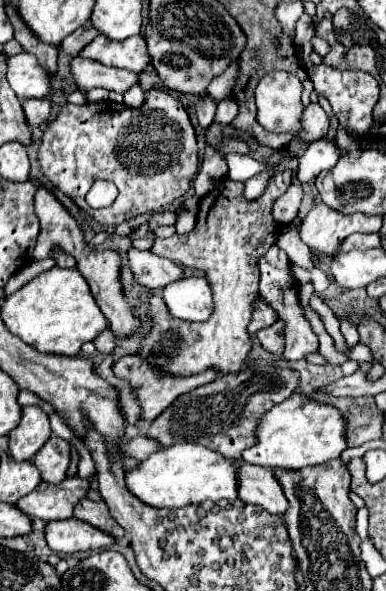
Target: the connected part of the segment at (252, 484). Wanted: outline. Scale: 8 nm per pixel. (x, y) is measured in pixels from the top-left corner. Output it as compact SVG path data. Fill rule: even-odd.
M243 464L239 472L239 498L271 514L283 514L287 510L287 498L271 468Z

